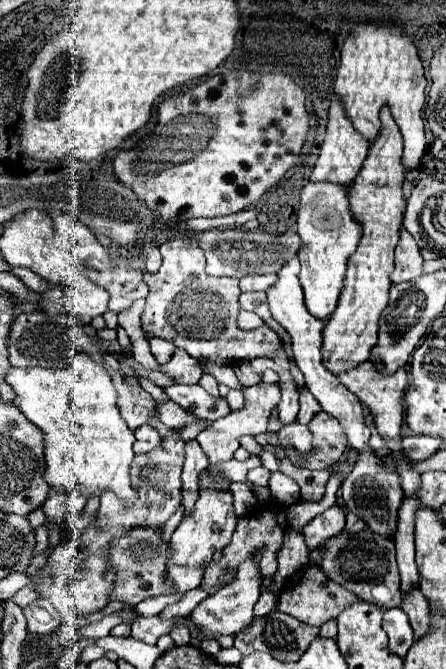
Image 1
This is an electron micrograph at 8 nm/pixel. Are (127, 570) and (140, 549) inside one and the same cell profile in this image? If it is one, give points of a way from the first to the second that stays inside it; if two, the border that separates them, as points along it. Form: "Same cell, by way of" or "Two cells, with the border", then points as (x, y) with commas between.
Same cell, by way of (129, 559)

